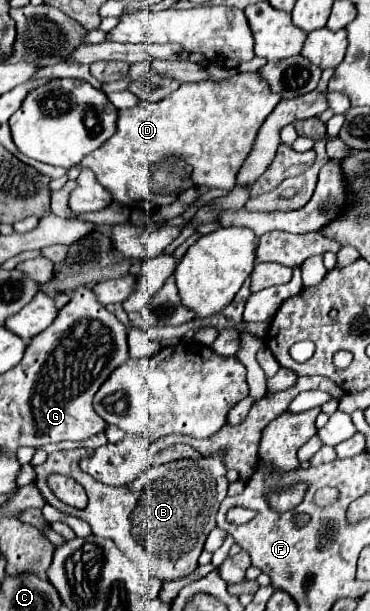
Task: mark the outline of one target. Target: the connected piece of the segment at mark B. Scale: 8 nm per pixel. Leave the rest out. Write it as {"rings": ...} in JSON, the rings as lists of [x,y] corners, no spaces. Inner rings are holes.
{"rings":[[[92,448],[58,450],[52,452],[44,464],[36,466],[36,484],[46,502],[66,514],[86,520],[94,536],[110,538],[140,570],[146,570],[148,576],[168,582],[192,574],[194,568],[198,568],[198,558],[202,554],[206,536],[216,526],[218,508],[226,498],[228,482],[222,460],[214,460],[214,456],[200,460],[176,460],[156,466],[156,474],[154,470],[140,474],[126,486],[106,486],[82,472],[78,466],[82,458],[92,454]],[[50,474],[74,478],[86,490],[88,506],[78,510],[58,500],[48,486]]]}

